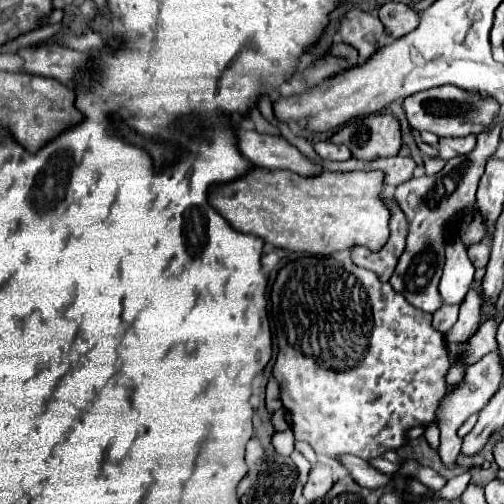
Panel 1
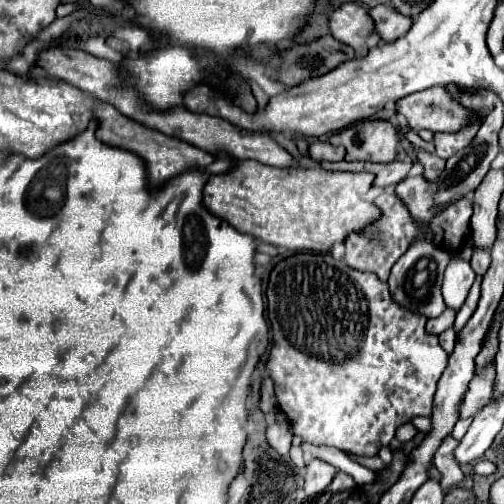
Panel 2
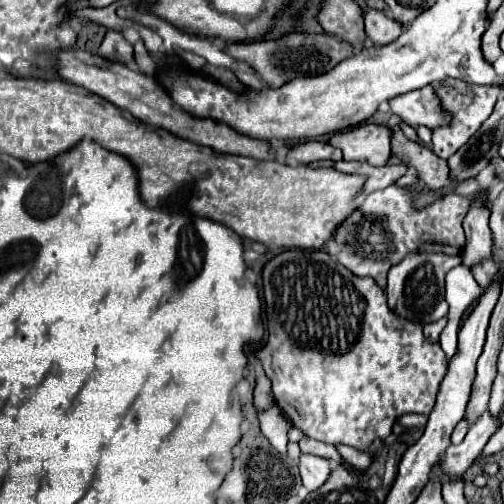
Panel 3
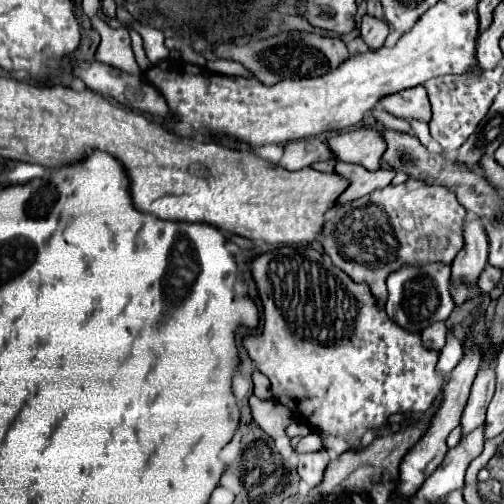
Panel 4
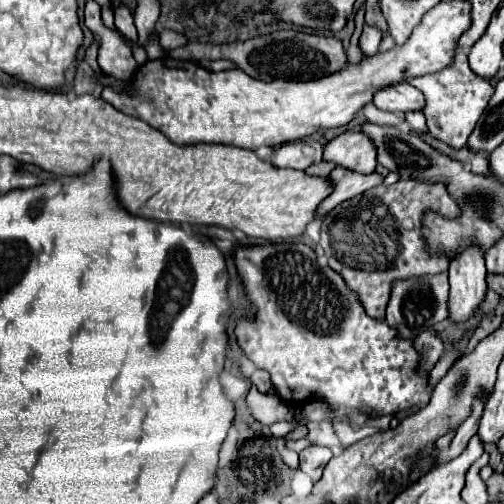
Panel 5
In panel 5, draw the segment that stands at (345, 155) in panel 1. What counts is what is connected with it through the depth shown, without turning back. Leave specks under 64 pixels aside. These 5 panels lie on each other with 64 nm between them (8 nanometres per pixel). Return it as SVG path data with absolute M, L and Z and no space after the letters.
M300 140L300 142L288 142L280 146L270 162L278 168L294 168L294 170L306 170L310 164L316 164L322 160L322 144L316 140Z

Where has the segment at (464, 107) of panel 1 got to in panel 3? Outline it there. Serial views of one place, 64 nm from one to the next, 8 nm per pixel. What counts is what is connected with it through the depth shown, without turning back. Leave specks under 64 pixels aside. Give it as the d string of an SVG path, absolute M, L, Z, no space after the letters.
M424 86L420 90L412 90L406 94L396 96L394 100L388 102L392 114L400 116L406 124L410 126L428 126L436 128L440 124L448 122L448 116L440 110L440 100L432 92L430 86Z

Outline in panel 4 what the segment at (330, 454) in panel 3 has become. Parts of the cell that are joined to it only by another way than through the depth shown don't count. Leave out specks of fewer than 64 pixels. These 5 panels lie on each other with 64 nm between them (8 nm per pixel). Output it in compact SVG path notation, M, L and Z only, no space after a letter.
M308 434L308 436L304 436L304 438L298 442L296 452L314 452L314 450L320 450L320 448L322 448L320 438L314 436L314 434Z

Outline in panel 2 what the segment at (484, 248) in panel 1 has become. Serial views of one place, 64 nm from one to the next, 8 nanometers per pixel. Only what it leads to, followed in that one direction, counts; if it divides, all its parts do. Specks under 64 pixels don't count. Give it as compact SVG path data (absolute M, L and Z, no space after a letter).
M476 250L474 254L472 254L472 260L470 260L470 264L472 264L472 270L478 274L478 276L484 276L486 274L486 270L490 268L490 252L486 252L486 250Z

